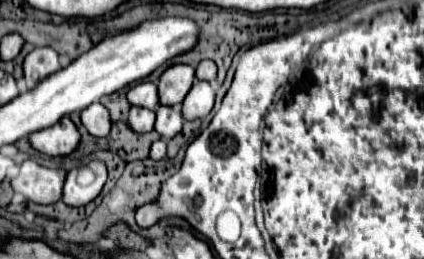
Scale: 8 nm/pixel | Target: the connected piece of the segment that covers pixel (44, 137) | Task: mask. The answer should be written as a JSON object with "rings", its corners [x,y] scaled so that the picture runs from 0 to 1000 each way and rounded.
{"rings":[[[149,448],[139,479],[73,510],[68,556],[111,602],[163,602],[186,564],[191,517],[163,448]]]}

